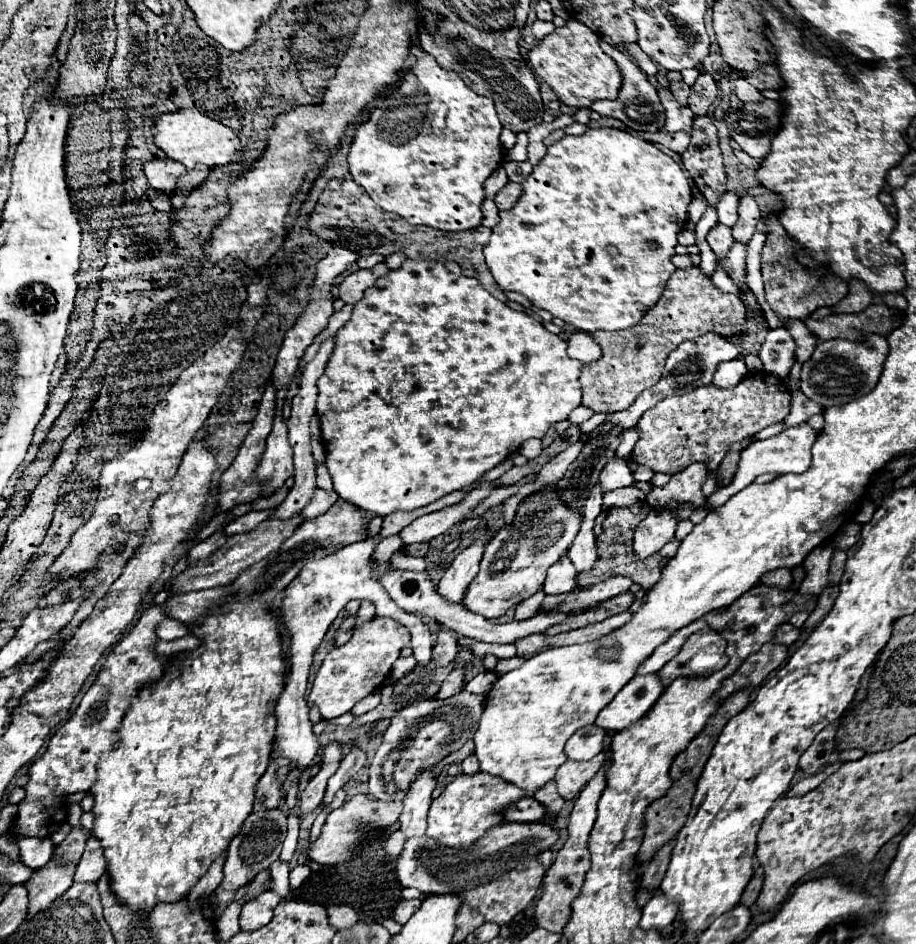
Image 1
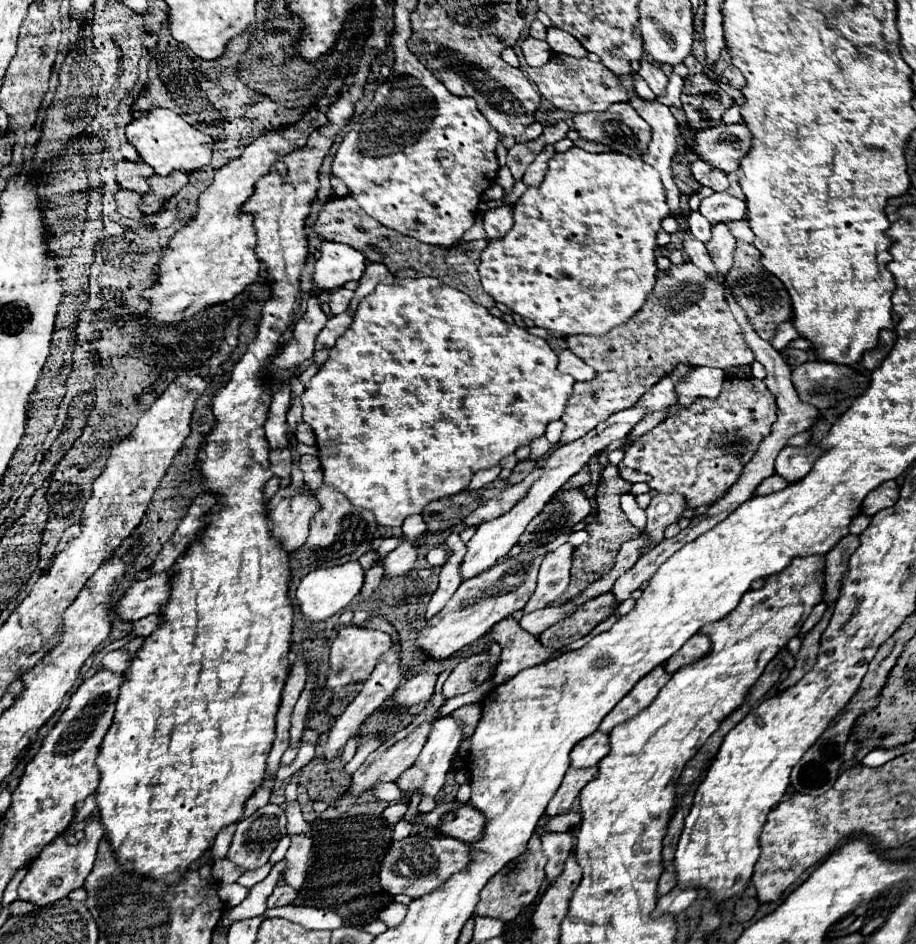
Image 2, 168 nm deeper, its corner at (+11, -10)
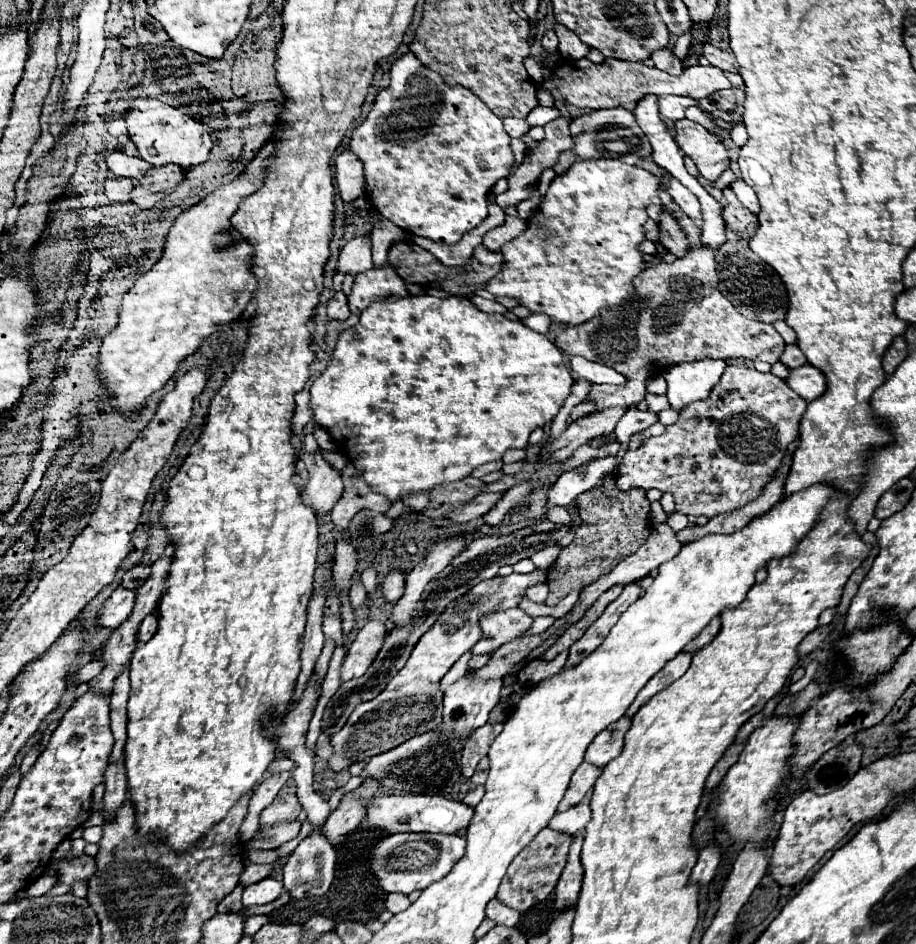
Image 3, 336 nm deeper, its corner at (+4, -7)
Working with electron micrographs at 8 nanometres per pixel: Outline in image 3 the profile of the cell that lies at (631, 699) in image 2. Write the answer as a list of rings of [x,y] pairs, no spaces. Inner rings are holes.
[[[680,653],[676,659],[668,661],[668,663],[660,669],[660,673],[656,673],[656,677],[652,677],[652,681],[648,681],[648,685],[636,695],[634,703],[632,703],[632,705],[628,707],[628,711],[626,711],[626,717],[636,715],[638,709],[640,709],[648,699],[652,699],[658,691],[670,687],[670,685],[672,685],[672,683],[674,683],[684,671],[688,671],[688,667],[690,667],[690,659],[692,659],[692,655]]]

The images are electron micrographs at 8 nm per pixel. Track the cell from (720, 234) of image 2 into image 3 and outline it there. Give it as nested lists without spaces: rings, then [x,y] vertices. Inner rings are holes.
[[[702,247],[696,251],[688,251],[674,263],[658,263],[656,267],[644,269],[640,277],[636,277],[636,297],[620,305],[620,309],[610,309],[608,313],[600,313],[600,319],[588,321],[584,325],[568,327],[556,337],[556,345],[568,355],[582,355],[588,361],[596,361],[608,365],[626,377],[624,385],[591,384],[590,393],[586,395],[586,403],[594,405],[594,411],[606,407],[636,407],[646,395],[646,381],[668,371],[676,363],[700,361],[700,359],[750,359],[750,361],[766,361],[776,363],[786,347],[780,333],[772,324],[760,323],[746,319],[728,297],[720,291],[718,281],[718,249],[720,247]]]

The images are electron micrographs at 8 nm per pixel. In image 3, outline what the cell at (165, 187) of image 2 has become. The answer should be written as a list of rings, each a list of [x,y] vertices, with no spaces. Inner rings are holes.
[[[178,165],[152,167],[144,183],[134,187],[132,201],[140,207],[154,207],[156,201],[160,201],[160,195],[168,195],[182,181],[184,181],[184,171]]]

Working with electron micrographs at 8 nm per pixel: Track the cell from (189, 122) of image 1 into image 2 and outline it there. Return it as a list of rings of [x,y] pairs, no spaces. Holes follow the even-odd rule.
[[[151,108],[141,118],[135,118],[127,124],[127,140],[135,146],[137,154],[143,162],[147,162],[157,174],[165,176],[173,170],[193,172],[211,162],[211,148],[213,138],[199,132],[191,124],[187,124],[179,114],[165,110],[165,108]]]

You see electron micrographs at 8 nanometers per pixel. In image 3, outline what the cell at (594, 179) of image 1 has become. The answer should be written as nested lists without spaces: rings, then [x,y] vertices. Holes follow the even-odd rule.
[[[580,159],[580,161],[574,161],[566,173],[562,175],[556,175],[554,181],[550,183],[540,207],[538,207],[538,215],[534,211],[534,215],[528,219],[528,229],[508,241],[504,247],[502,247],[502,255],[506,257],[504,265],[502,265],[502,271],[492,279],[488,281],[486,285],[486,291],[490,291],[492,295],[496,297],[512,297],[512,299],[518,299],[520,305],[524,305],[526,309],[530,309],[532,313],[544,313],[548,315],[550,319],[556,319],[560,323],[566,323],[566,325],[580,325],[584,321],[590,321],[594,317],[600,315],[600,311],[604,309],[612,309],[612,307],[618,307],[620,303],[628,301],[632,295],[634,295],[634,277],[638,277],[644,269],[646,269],[646,261],[644,261],[644,253],[638,249],[642,241],[646,241],[646,231],[644,231],[644,223],[648,221],[648,205],[652,203],[658,203],[658,191],[660,191],[660,179],[656,175],[652,175],[650,171],[642,169],[642,167],[636,167],[636,165],[626,165],[624,161],[620,159]]]

